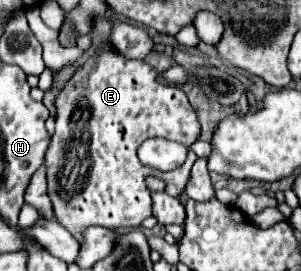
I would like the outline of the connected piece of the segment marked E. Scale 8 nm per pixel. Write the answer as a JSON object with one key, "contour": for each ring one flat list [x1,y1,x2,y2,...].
{"contour":[[109,44,79,70,71,82,65,84,57,98,57,120,55,134,51,138,45,168,47,168,47,184,49,196,55,208,55,218,71,230,71,234,81,240,81,232,87,226,103,226,103,228,139,228,145,218,151,214,151,194,145,186,145,176,153,174,167,182,167,194,177,196,183,192,191,164,197,160,193,152,187,154,183,166,171,172,161,172,155,168,147,168,137,158,137,148,147,138,165,138,179,142,183,146,191,146,199,138,199,122,195,110,191,108,185,92,177,86,157,84,155,72,143,60,123,60]]}

